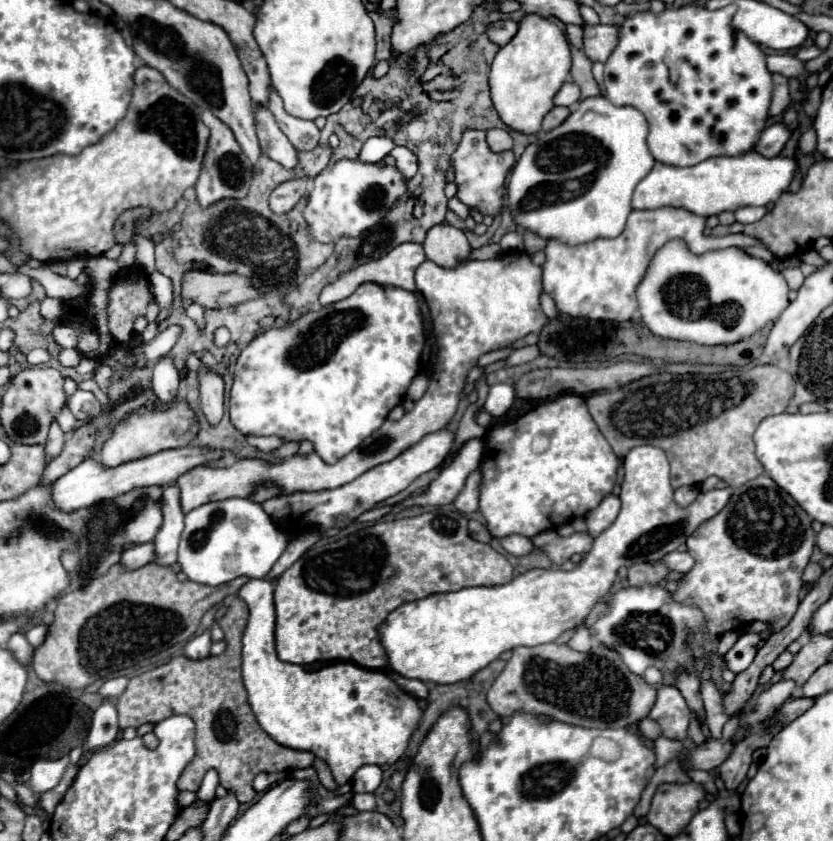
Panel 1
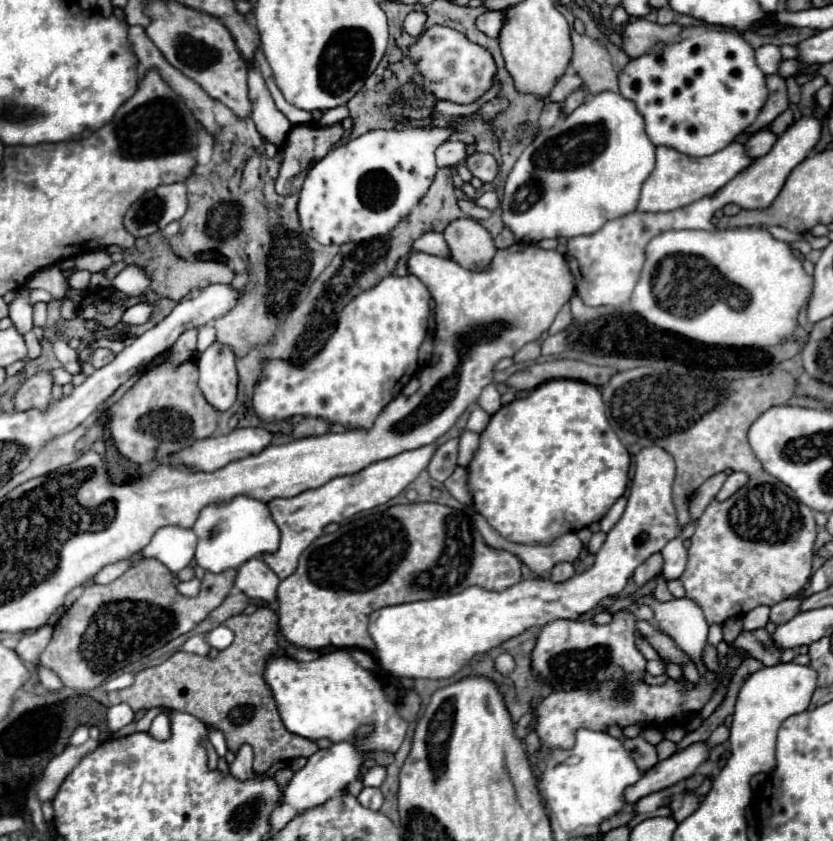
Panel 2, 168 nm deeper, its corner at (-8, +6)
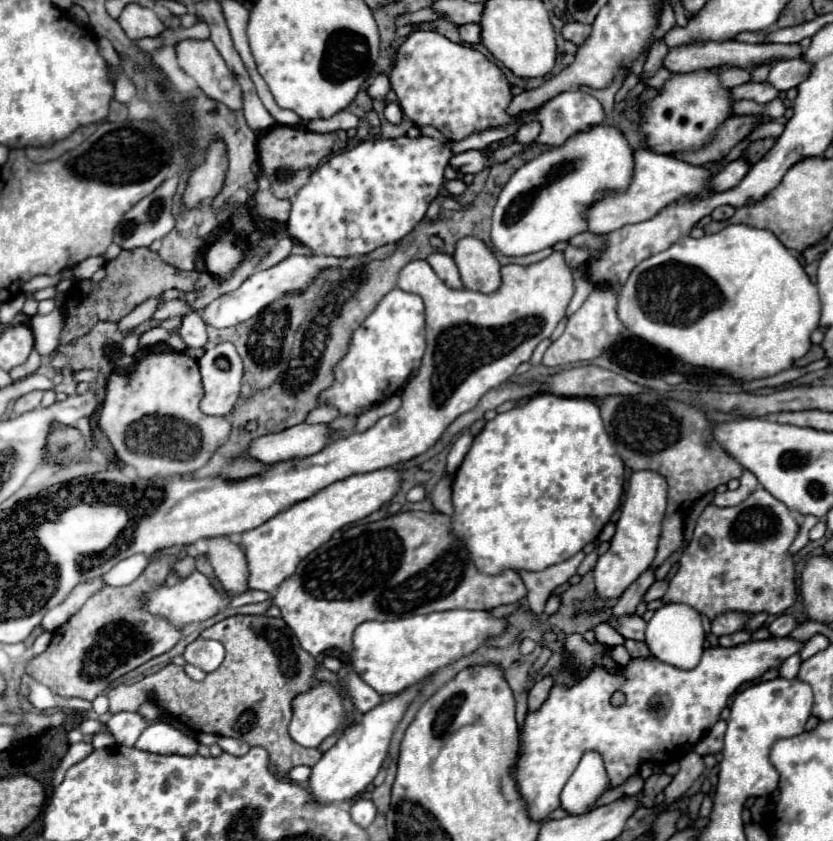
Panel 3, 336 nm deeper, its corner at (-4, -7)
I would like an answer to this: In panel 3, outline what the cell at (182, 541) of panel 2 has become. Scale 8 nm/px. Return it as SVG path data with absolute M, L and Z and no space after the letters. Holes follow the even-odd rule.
M132 555L126 557L122 561L118 561L110 571L106 571L106 575L102 575L102 583L104 585L130 585L134 579L140 577L140 573L148 567L152 559L148 555Z

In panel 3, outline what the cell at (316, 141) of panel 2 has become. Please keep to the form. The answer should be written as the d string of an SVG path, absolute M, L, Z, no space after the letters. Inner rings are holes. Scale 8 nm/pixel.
M270 127L258 141L258 163L262 175L268 175L272 183L272 193L278 199L290 199L298 193L298 189L306 183L310 171L318 167L318 163L342 149L346 149L348 135L346 131L332 131L332 133L314 133L306 127Z

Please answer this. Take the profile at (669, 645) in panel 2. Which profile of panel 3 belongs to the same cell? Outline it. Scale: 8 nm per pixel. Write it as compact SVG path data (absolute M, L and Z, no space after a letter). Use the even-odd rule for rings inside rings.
M610 615L608 623L624 637L624 639L636 639L644 641L644 631L646 631L646 621L638 615L622 615L622 619Z

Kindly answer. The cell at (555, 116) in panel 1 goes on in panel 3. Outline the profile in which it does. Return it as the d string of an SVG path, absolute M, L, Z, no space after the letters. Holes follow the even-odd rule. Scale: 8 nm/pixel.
M530 121L530 123L522 123L516 131L516 141L518 143L532 143L540 133L540 123L538 121Z

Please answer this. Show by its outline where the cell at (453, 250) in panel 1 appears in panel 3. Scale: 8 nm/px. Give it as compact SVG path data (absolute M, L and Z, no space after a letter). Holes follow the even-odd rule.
M464 237L456 243L454 261L464 287L480 293L494 293L500 285L500 263L494 253L476 237Z

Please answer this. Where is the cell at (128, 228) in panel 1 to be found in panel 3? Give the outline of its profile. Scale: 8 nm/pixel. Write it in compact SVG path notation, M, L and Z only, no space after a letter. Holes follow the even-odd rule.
M140 247L134 251L122 251L116 259L108 261L104 265L104 269L106 269L106 277L102 281L98 281L98 285L90 279L84 279L84 281L76 281L70 287L70 291L66 293L66 299L62 305L64 317L66 317L62 337L60 337L62 345L68 345L74 339L90 333L90 329L98 321L120 321L136 305L140 305L142 301L146 301L150 297L158 297L166 289L178 289L178 291L186 293L186 291L200 289L212 281L210 273L178 271L176 267L162 261L158 253L154 253L146 247Z

